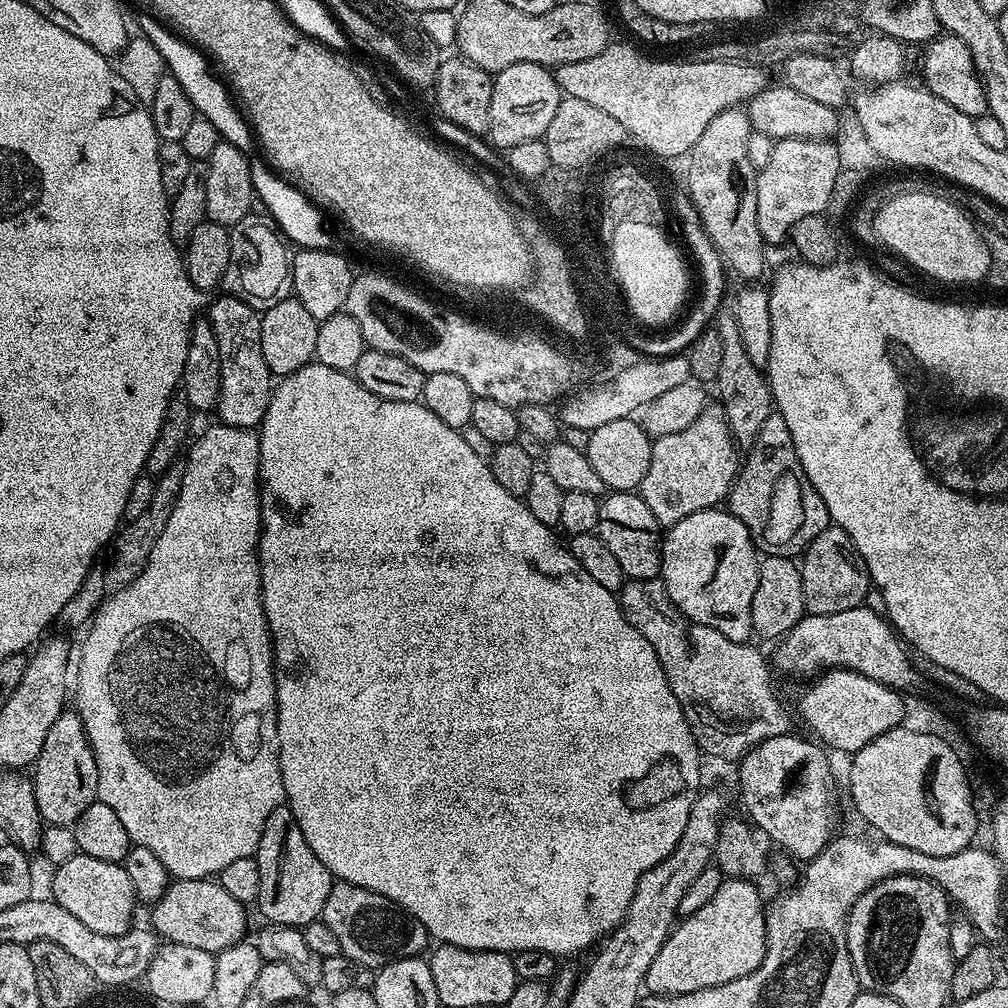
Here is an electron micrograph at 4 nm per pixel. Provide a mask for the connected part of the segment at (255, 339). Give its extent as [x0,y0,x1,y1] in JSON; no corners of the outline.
[206,294,274,430]

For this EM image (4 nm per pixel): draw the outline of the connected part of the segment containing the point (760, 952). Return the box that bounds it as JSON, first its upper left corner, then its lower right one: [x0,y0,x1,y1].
[644,879,768,995]

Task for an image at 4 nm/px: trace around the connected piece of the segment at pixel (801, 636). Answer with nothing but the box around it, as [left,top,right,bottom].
[775,607,916,690]

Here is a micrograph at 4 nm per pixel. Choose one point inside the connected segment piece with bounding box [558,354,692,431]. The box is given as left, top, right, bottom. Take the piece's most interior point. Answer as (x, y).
(632, 390)

